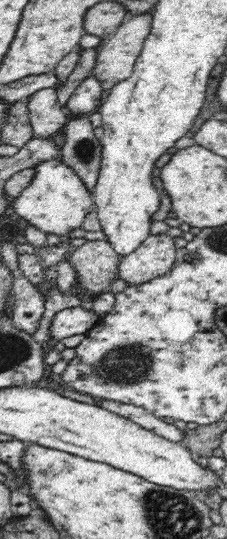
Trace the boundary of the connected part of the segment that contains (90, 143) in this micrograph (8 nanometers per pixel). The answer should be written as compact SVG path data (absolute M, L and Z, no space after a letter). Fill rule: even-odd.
M78 115L65 124L61 158L86 184L89 190L96 185L100 169L101 141L94 136L94 127L87 116Z

